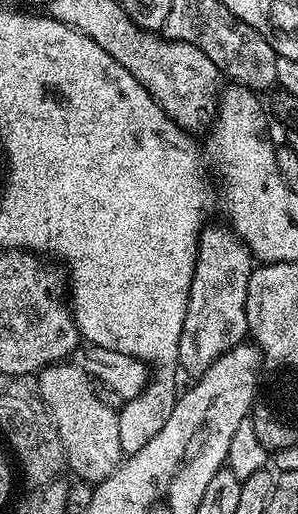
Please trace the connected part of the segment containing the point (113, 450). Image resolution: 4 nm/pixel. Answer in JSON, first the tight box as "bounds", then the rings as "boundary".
{"bounds":[35,360,123,484],"boundary":[[[62,360],[40,371],[35,378],[37,392],[63,440],[66,467],[70,471],[73,469],[80,481],[96,484],[107,480],[107,476],[114,474],[123,461],[119,444],[119,413],[99,400],[97,386],[88,374],[81,371],[80,365],[69,364]]]}

